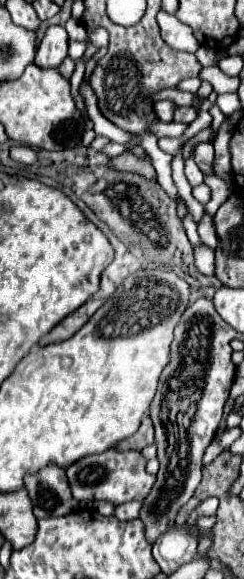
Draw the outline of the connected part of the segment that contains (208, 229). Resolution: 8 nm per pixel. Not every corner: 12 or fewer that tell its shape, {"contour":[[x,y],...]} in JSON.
{"contour":[[207,213],[197,231],[203,242],[215,251],[218,239],[213,220]]}

